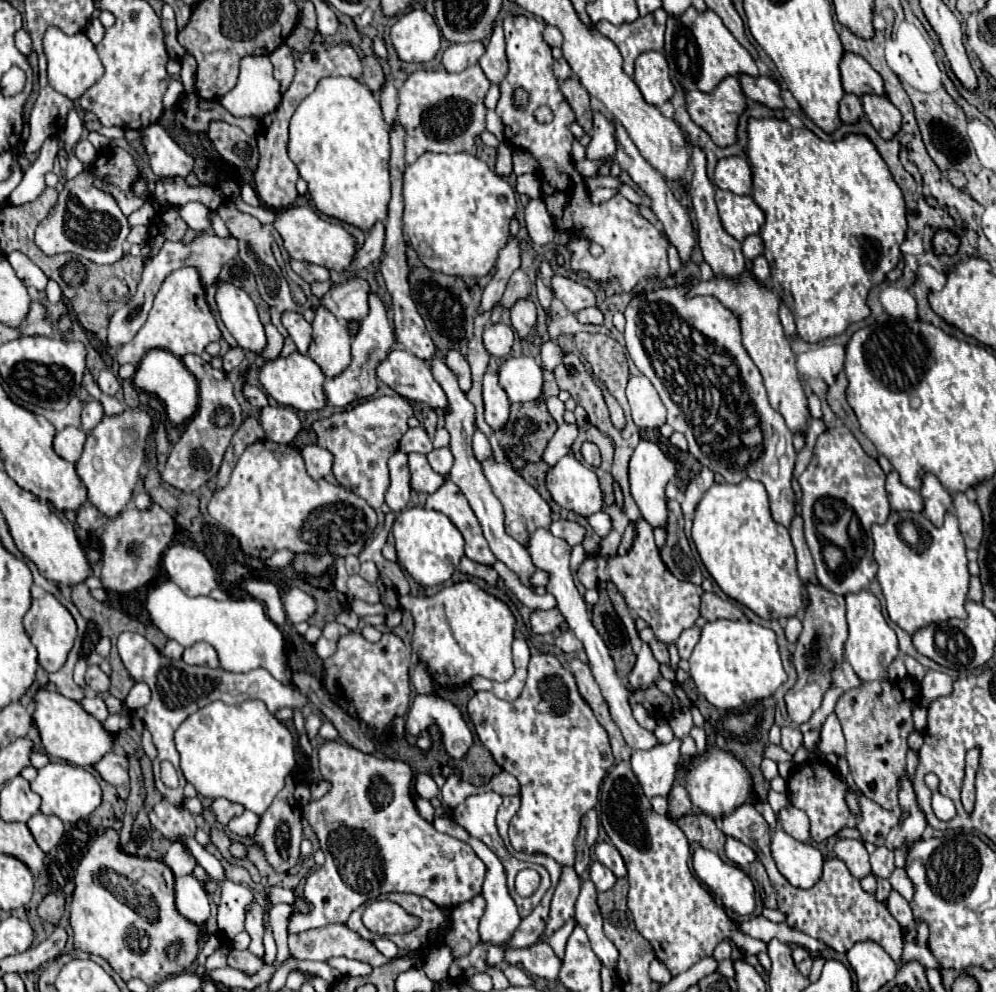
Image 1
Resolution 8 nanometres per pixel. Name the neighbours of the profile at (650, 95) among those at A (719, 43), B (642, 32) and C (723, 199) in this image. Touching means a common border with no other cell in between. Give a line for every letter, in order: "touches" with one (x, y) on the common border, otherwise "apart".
A: touches (667, 64)
B: touches (641, 54)
C: apart

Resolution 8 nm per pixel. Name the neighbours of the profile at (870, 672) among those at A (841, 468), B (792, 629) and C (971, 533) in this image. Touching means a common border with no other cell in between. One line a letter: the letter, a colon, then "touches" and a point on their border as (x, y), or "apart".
A: touches (856, 592)
B: apart
C: apart

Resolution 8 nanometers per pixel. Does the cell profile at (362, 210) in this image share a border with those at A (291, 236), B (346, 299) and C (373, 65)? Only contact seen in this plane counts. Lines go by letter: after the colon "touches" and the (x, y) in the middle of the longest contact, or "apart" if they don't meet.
A: touches (322, 214)
B: apart
C: touches (368, 87)

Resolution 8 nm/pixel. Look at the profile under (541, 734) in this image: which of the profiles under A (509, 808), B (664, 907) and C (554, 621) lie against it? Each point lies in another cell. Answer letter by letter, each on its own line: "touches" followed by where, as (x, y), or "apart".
A: touches (519, 806)
B: touches (602, 783)
C: apart

